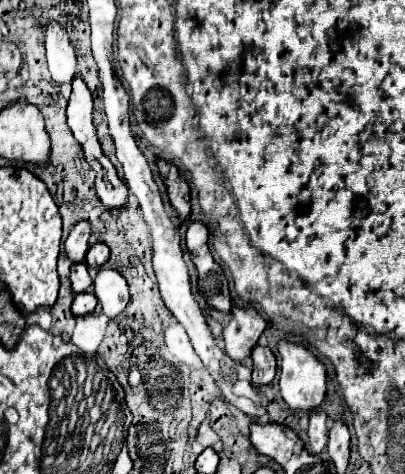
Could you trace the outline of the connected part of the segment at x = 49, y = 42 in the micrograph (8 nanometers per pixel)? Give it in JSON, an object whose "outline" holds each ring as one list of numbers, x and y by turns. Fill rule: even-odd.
{"outline":[[50,22,46,28,46,58,52,80,58,86,70,84,76,78,76,52,68,40,66,30,56,22]]}

